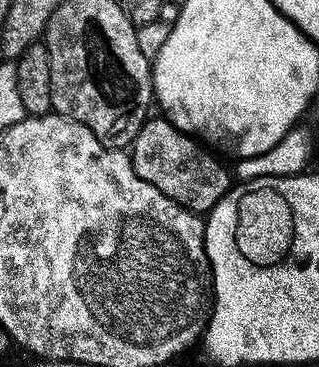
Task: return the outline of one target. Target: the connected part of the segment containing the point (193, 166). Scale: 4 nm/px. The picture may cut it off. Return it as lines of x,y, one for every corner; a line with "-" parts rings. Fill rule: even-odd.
148,120
130,146
129,156
137,175
182,209
209,215
233,188
230,171
210,148
204,147
190,133
183,133
172,121
158,120

